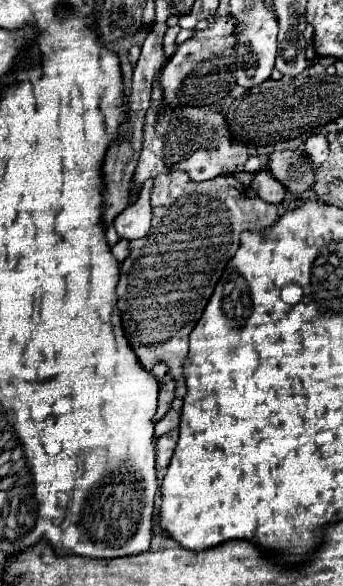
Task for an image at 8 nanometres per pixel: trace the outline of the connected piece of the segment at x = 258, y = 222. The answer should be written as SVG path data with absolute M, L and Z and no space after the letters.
M171 171L169 175L157 175L151 189L151 207L153 221L151 231L143 239L129 241L129 257L121 263L119 283L117 283L117 309L121 311L125 337L137 355L139 363L151 371L157 363L167 363L171 377L177 383L177 399L185 397L185 381L183 381L183 359L187 355L187 337L195 323L199 321L217 279L221 277L227 261L235 255L239 247L239 233L245 229L265 229L267 217L263 213L271 213L275 205L263 199L249 199L243 191L241 201L241 185L235 175L219 175L209 181L191 181L183 171Z

